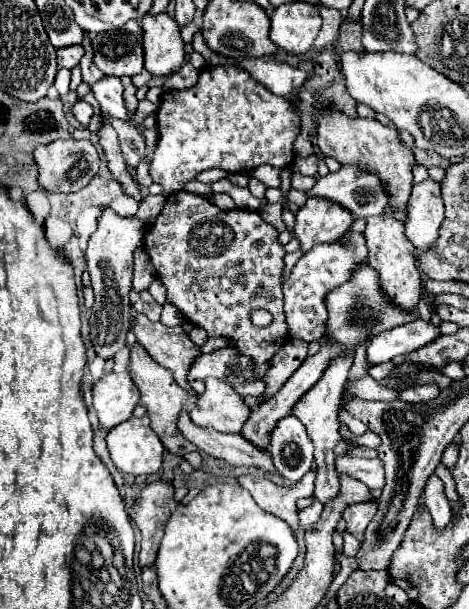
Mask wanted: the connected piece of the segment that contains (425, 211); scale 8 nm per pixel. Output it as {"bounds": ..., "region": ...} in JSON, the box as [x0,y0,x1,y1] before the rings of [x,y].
{"bounds":[404,179,444,251],"region":[[[432,179],[414,185],[406,211],[408,217],[404,223],[404,233],[408,241],[418,251],[430,251],[434,241],[438,239],[438,231],[444,221],[444,203],[440,185],[434,183]]]}

